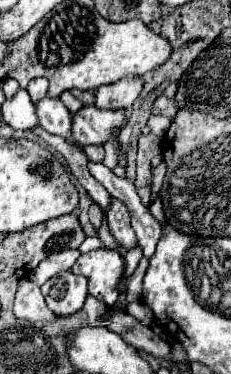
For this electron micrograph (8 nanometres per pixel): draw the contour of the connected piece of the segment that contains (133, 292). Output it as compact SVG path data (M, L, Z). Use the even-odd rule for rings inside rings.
M143 257L141 263L137 265L137 269L133 271L133 275L129 275L129 279L127 279L127 291L125 291L125 301L127 303L133 303L133 301L137 301L141 297L141 279L145 275L147 263L149 263L149 259Z

